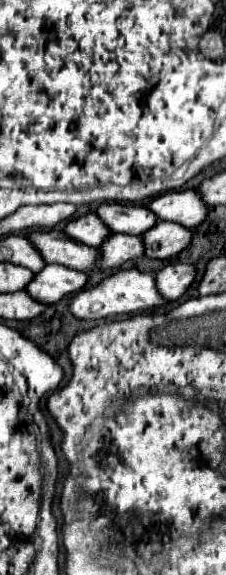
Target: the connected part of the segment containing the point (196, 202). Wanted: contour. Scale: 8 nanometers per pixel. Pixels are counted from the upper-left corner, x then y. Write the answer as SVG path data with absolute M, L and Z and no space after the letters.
M177 190L161 194L151 200L149 210L153 210L161 220L177 222L187 228L197 228L209 216L209 206L203 202L197 190Z

